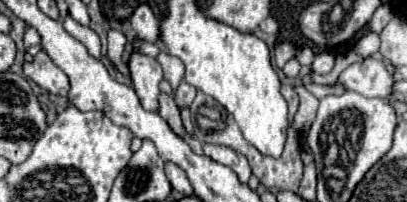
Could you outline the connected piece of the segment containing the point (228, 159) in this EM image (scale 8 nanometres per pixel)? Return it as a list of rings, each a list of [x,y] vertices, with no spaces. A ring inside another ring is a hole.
[[[204,145],[204,155],[216,163],[222,163],[222,165],[234,169],[240,183],[248,183],[248,177],[252,171],[250,171],[250,165],[244,155],[228,149],[228,147],[220,147],[220,145]]]

